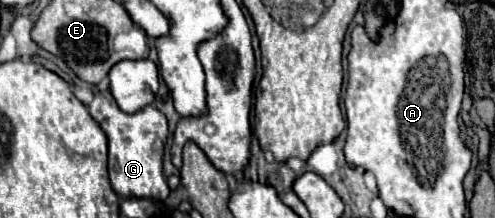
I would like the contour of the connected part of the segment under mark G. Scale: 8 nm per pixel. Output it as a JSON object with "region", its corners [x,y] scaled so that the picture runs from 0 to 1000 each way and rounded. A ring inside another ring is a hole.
{"region":[[[220,413],[196,422],[180,477],[180,523],[208,587],[220,642],[220,826],[228,872],[253,908],[321,908],[341,899],[329,807],[329,670],[337,642],[337,550],[313,486],[293,486],[273,523],[248,514]]]}

